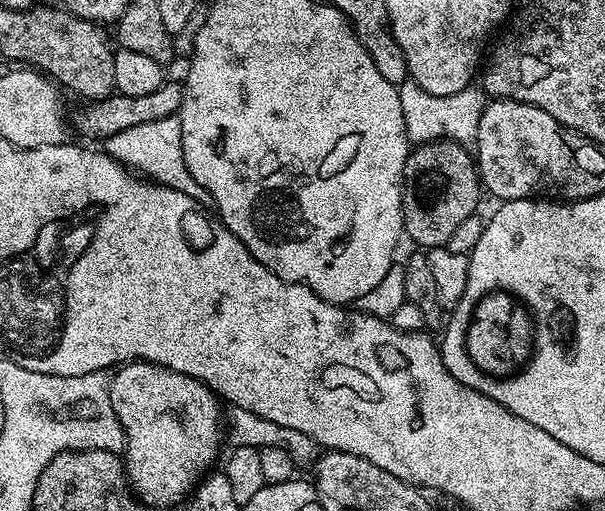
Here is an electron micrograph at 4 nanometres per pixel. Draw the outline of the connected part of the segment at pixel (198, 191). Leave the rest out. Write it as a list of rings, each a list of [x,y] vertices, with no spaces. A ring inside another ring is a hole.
[[[178,114],[169,115],[161,120],[147,121],[115,133],[105,140],[105,150],[124,167],[142,173],[154,182],[164,183],[166,187],[177,189],[196,199],[200,205],[211,203],[211,195],[205,189],[201,189],[197,181],[193,181],[185,165],[185,157],[181,149],[181,121]]]

